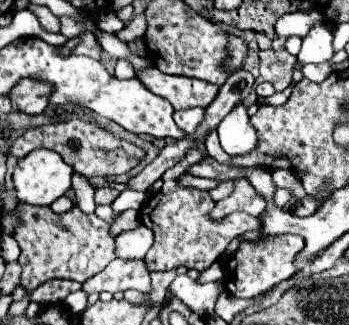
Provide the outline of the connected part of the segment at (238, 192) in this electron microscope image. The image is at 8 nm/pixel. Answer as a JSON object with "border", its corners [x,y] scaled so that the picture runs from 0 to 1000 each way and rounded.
{"border":[[[676,551],[665,600],[625,618],[619,637],[596,655],[596,668],[613,680],[636,680],[648,662],[670,649],[699,649],[728,668],[739,668],[756,649],[756,618],[745,612],[745,600],[728,588],[728,575],[705,551]]]}

